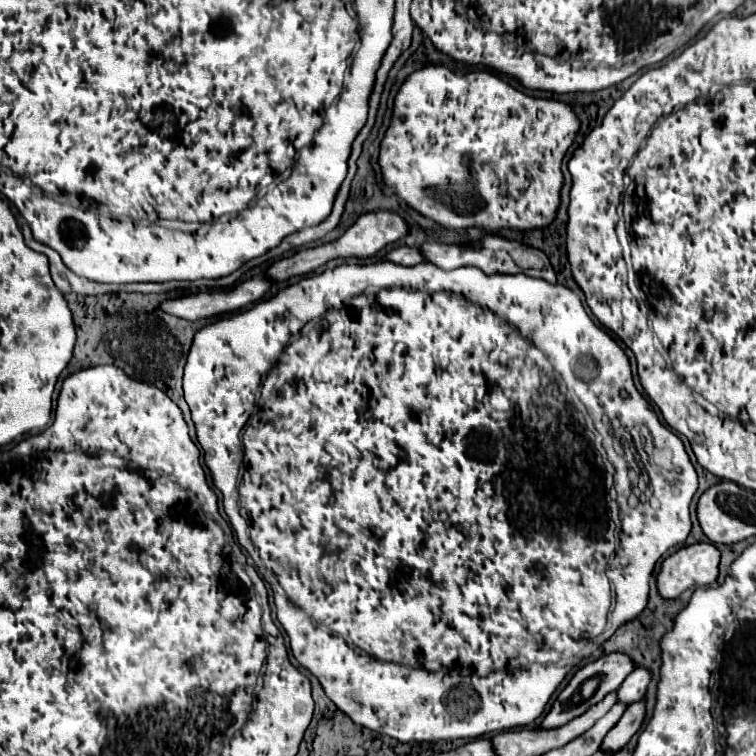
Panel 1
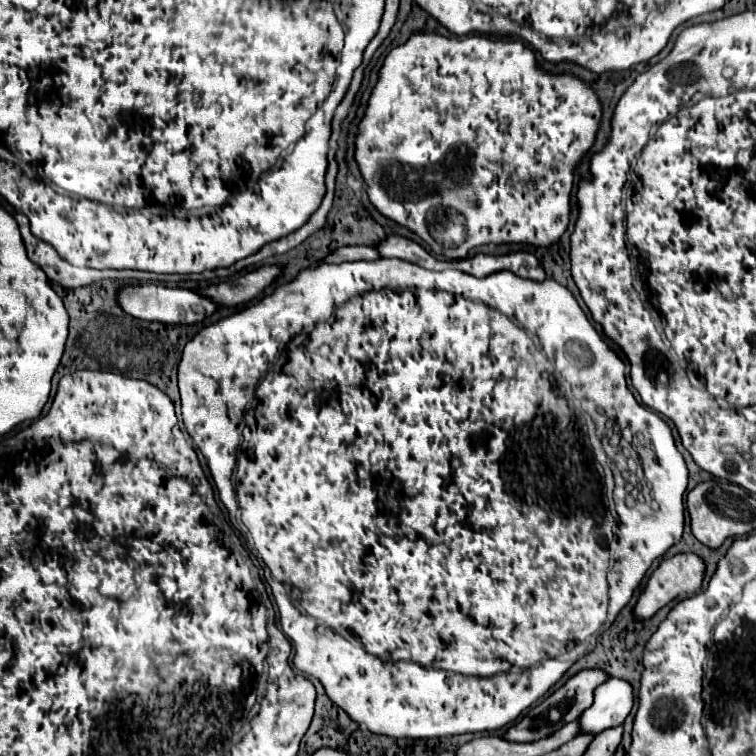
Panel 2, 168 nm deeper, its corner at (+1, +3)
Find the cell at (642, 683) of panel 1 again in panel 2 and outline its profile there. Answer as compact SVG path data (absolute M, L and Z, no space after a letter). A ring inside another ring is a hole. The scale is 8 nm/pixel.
M619 678L605 680L593 696L593 704L577 718L581 724L581 734L597 736L603 730L621 726L633 708L633 688Z

